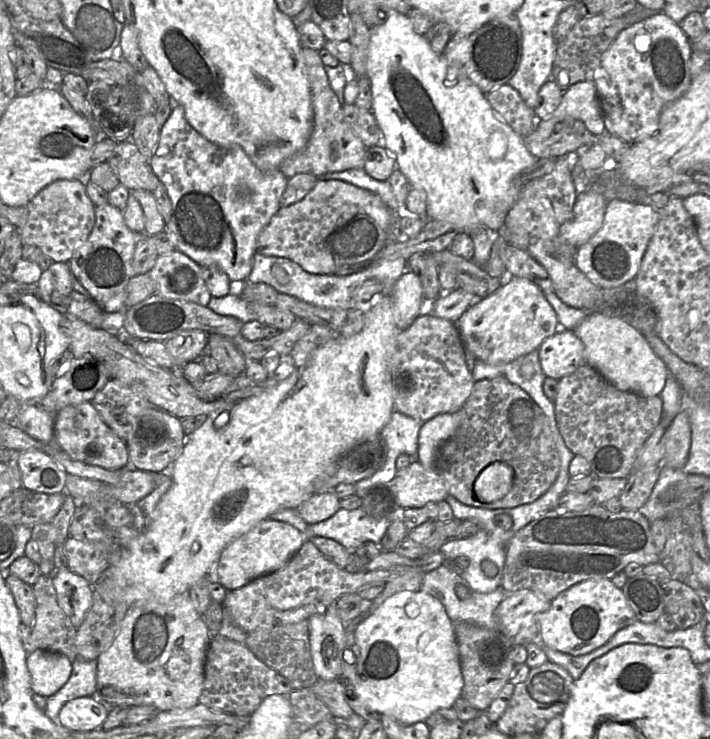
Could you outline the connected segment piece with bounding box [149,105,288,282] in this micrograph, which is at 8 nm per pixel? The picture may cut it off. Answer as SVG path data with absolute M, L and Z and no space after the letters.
M181 105L174 106L162 126L149 162L172 204L171 217L165 223L165 231L175 250L200 266L221 269L232 282L247 281L253 266L257 238L281 208L280 199L287 187L288 178L279 169L260 170L239 146L221 147L205 139L188 123Z

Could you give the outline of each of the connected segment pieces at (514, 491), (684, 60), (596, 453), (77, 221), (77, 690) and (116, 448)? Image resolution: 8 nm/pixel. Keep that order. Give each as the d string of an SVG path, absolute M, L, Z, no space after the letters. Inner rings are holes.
M502 376L476 381L464 404L464 412L459 428L439 449L434 466L444 479L450 495L469 506L497 509L533 502L547 491L558 476L560 457L547 416L526 391ZM495 462L510 465L514 470L514 480L510 491L503 498L486 502L475 494L474 482L487 466Z
M663 12L623 29L603 53L594 83L606 130L628 143L656 134L662 109L682 97L691 85L690 40Z
M589 364L558 380L555 417L566 446L590 463L600 478L627 478L637 454L662 419L660 395L641 396L619 390Z
M59 179L41 189L26 205L26 222L19 228L22 246L34 245L55 262L69 262L74 251L88 238L95 224L95 205L86 192L84 179Z
M76 658L72 662L72 672L67 682L53 695L47 698L44 713L54 722L63 706L79 697L92 696L97 690L97 660Z
M90 402L69 405L55 413L54 444L70 458L86 465L97 466L106 470L125 469L130 466L125 441L103 422Z

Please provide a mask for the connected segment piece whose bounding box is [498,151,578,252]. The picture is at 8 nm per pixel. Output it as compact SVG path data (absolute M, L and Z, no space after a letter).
M572 151L558 157L550 173L525 183L518 200L506 216L505 225L498 230L510 245L528 252L528 247L538 239L553 241L557 238L561 225L573 216L577 190L571 171L577 162L578 155Z

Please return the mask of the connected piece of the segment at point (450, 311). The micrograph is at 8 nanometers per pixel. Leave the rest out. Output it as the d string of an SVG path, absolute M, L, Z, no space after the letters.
M461 286L451 293L444 293L434 301L432 314L436 317L456 322L470 307L485 297L479 297Z

